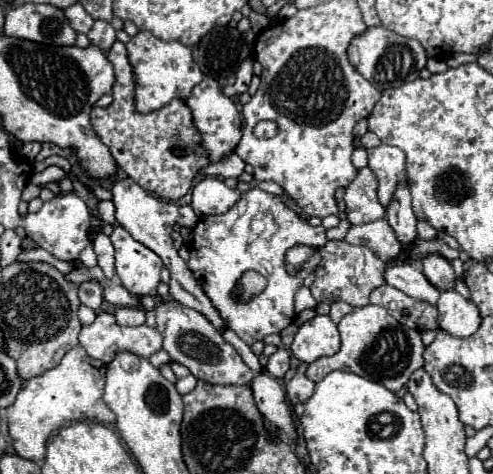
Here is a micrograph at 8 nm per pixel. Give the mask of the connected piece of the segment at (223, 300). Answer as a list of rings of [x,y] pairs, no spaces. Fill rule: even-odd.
[[[258,187],[240,193],[236,205],[224,215],[210,215],[198,221],[194,227],[194,239],[188,259],[188,269],[194,273],[196,281],[202,285],[204,293],[216,307],[224,323],[248,345],[264,339],[270,333],[280,333],[296,317],[294,311],[294,293],[302,287],[304,277],[312,273],[320,263],[320,253],[316,251],[300,273],[290,275],[284,267],[284,253],[292,245],[324,245],[326,229],[312,227],[302,221],[284,201],[276,195],[270,195]],[[246,271],[258,271],[268,279],[266,289],[244,301],[238,295],[238,281]]]

